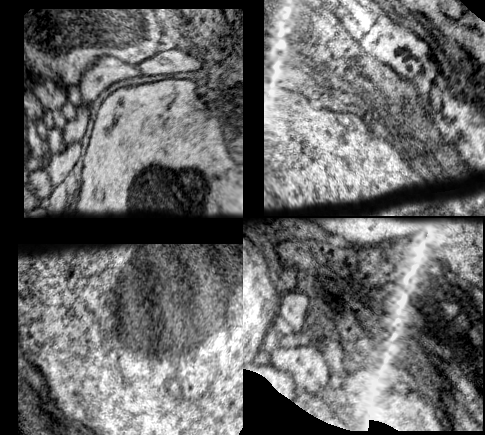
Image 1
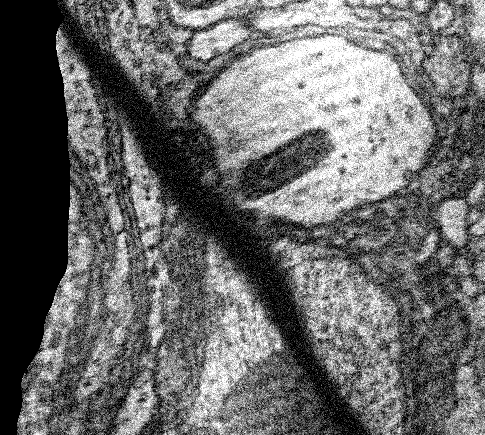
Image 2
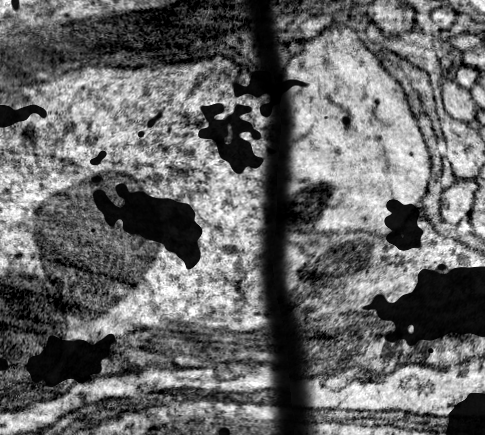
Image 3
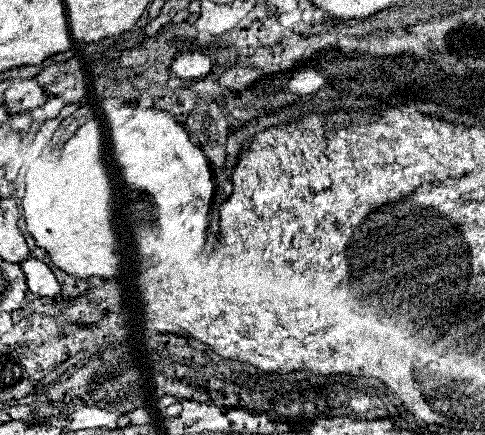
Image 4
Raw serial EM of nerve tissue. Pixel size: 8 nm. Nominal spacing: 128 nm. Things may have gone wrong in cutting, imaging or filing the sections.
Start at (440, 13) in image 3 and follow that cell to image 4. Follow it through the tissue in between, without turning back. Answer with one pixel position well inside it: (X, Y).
(23, 95)

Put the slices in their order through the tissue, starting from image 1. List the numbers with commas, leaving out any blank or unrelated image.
1, 4, 2, 3

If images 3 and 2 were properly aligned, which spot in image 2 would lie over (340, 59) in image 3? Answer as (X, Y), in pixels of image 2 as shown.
(416, 131)

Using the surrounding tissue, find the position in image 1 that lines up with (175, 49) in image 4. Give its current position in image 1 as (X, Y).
(314, 299)

